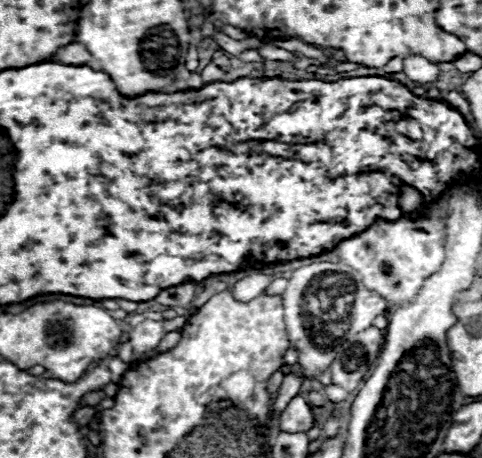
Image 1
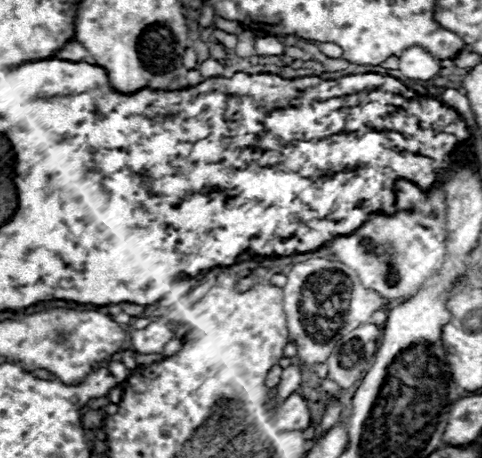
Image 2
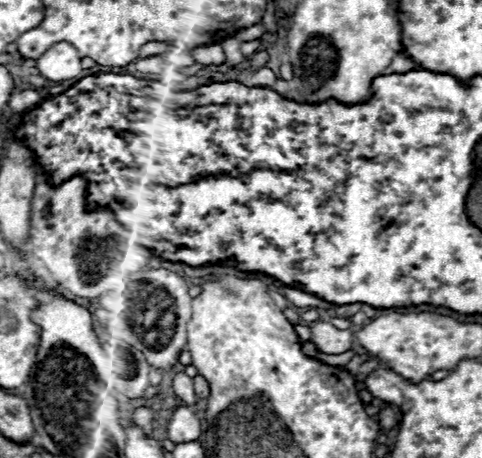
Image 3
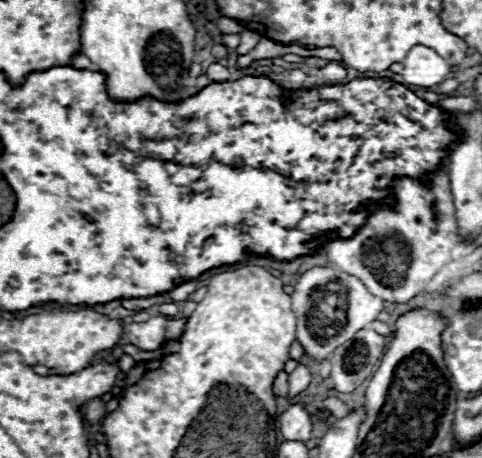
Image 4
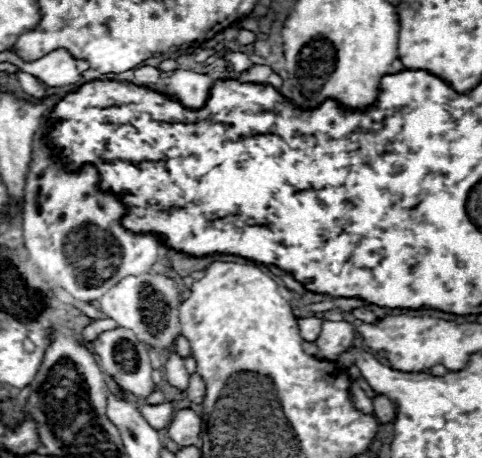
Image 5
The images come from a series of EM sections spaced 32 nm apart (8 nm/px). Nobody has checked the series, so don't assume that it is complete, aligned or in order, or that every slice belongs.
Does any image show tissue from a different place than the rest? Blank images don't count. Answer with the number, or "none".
none

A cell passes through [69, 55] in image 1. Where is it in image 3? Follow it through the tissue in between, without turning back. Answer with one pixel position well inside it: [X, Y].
[400, 64]

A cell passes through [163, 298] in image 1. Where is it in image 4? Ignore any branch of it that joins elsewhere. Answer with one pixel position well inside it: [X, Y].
[181, 293]

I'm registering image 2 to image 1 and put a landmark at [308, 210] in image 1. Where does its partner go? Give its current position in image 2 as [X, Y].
[305, 206]

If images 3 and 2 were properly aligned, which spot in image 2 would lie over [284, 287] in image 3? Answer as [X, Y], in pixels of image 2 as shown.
[193, 278]

